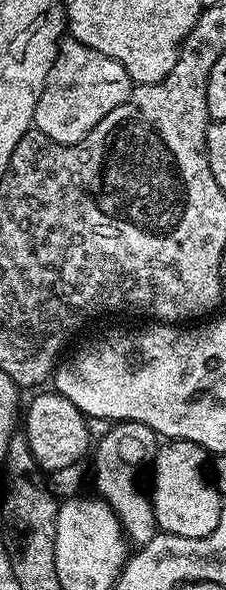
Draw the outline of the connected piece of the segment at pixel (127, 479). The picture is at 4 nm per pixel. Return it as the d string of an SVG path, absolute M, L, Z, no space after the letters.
M121 420L112 423L109 434L98 437L95 452L95 464L99 467L99 477L95 480L98 495L115 512L119 524L130 543L142 546L154 538L157 525L155 523L155 509L150 499L139 493L135 479L139 476L139 468L152 463L161 443L160 437L149 426L132 420Z

